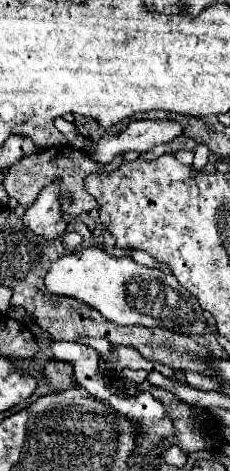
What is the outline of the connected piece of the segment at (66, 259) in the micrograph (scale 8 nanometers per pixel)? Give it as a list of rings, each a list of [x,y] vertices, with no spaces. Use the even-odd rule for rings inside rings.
[[[89,247],[75,253],[65,253],[49,267],[45,287],[49,293],[75,297],[91,305],[105,319],[117,325],[163,327],[187,337],[201,337],[209,331],[209,321],[203,315],[203,307],[195,301],[195,297],[183,291],[173,275],[139,265],[131,257],[111,257],[103,249]]]

